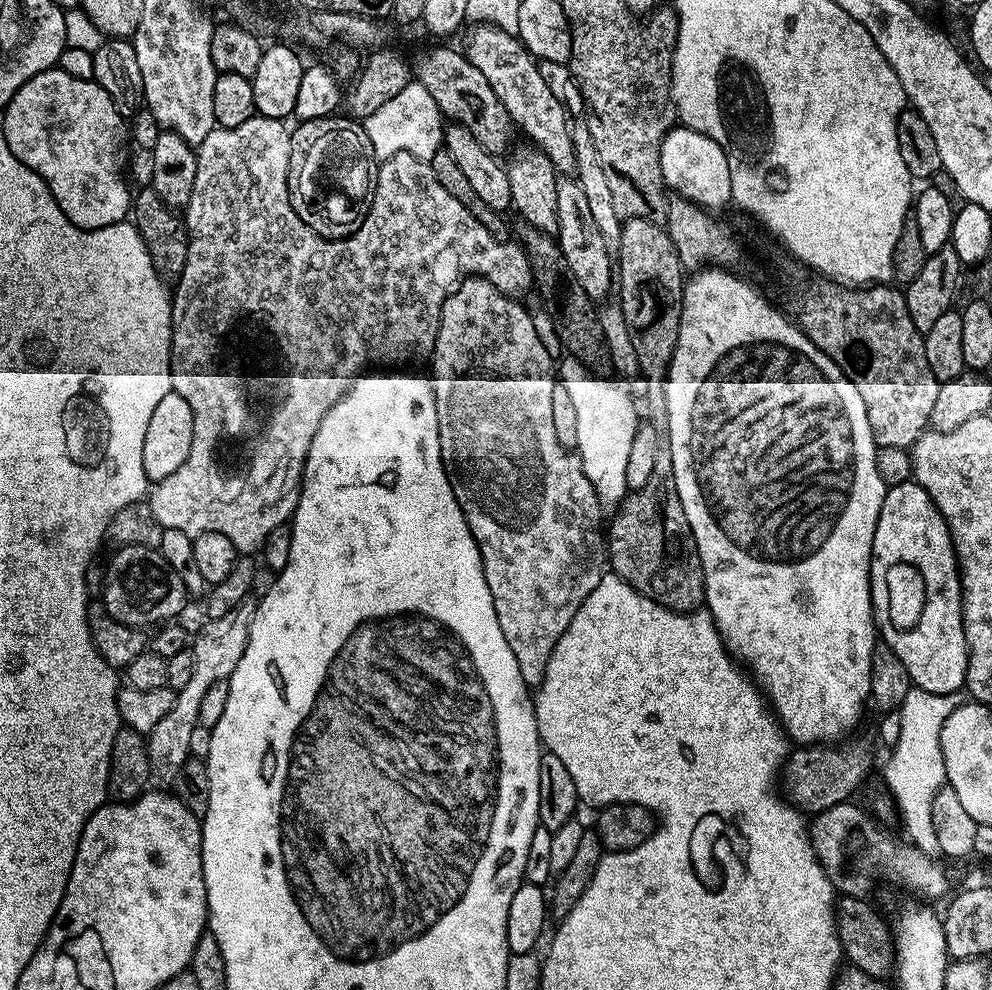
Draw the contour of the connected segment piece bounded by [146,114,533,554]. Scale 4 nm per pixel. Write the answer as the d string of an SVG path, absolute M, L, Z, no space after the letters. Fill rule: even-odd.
M257 114L242 122L242 126L217 126L213 132L206 134L204 141L196 148L198 174L194 177L194 194L190 194L186 209L186 266L179 280L175 281L172 296L172 391L186 398L190 405L190 414L194 414L194 434L186 462L182 462L182 466L178 466L170 478L155 481L146 500L154 510L154 518L158 518L161 528L182 530L182 534L191 537L207 532L226 534L240 554L259 553L264 547L266 534L275 528L285 527L298 506L300 480L304 476L310 442L314 440L322 418L326 418L328 411L342 399L346 391L346 380L336 373L336 352L332 348L365 348L372 360L400 360L404 355L427 357L436 346L444 300L461 280L489 280L498 291L513 298L519 297L519 292L533 287L530 262L519 243L499 240L490 235L486 226L482 226L482 222L478 222L478 218L474 218L474 214L470 214L470 210L466 210L466 206L462 206L462 202L458 202L458 198L454 198L454 194L446 191L438 178L434 178L431 163L414 158L414 154L399 152L377 167L368 213L364 215L359 230L343 240L329 240L327 236L320 236L310 230L310 226L298 218L288 197L292 133L289 125L286 125L284 120Z

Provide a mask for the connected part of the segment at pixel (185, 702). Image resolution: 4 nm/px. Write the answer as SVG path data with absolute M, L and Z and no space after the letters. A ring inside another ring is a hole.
M250 594L242 602L238 602L238 606L230 610L230 614L222 614L222 618L213 620L205 619L200 633L197 636L195 633L190 644L190 650L194 654L194 675L190 677L188 685L182 686L176 692L176 701L166 714L166 718L162 718L162 722L158 722L158 726L154 726L154 730L146 736L153 781L161 780L164 783L161 785L171 785L185 761L190 758L188 753L190 734L196 725L200 724L202 698L206 698L206 690L210 690L214 682L227 680L238 666L238 662L242 662L242 654L248 645L250 626L256 613L257 603L257 597Z

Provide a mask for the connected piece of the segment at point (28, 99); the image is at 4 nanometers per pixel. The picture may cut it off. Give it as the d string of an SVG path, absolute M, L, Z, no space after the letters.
M58 66L47 68L27 80L3 112L2 135L6 138L6 146L10 146L18 162L34 170L34 174L46 182L50 194L69 222L79 228L90 229L122 224L129 219L134 196L131 191L128 193L123 172L130 149L130 132L125 117L121 116L114 102L110 102L110 94L106 94L106 90L102 90L95 80L74 78Z

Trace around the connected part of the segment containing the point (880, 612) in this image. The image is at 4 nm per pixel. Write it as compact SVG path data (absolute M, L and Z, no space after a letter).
M915 479L902 482L902 486L894 486L888 488L884 493L884 501L882 502L882 510L878 514L878 522L876 523L876 529L874 530L874 542L872 543L872 561L868 567L868 581L870 582L870 594L872 595L872 618L876 622L878 629L878 636L883 643L890 646L890 650L894 650L894 654L898 654L898 658L902 658L902 666L906 666L906 670L910 674L913 685L922 690L926 690L930 694L950 694L951 692L959 692L965 687L964 679L966 678L966 666L968 665L968 647L966 646L966 634L964 633L964 619L962 618L962 602L964 601L964 591L960 585L960 566L956 563L956 551L952 545L952 535L948 533L948 527L946 522L942 518L942 514L934 506L934 502L930 498L930 494L926 494L926 490L922 490L922 486L917 484Z

